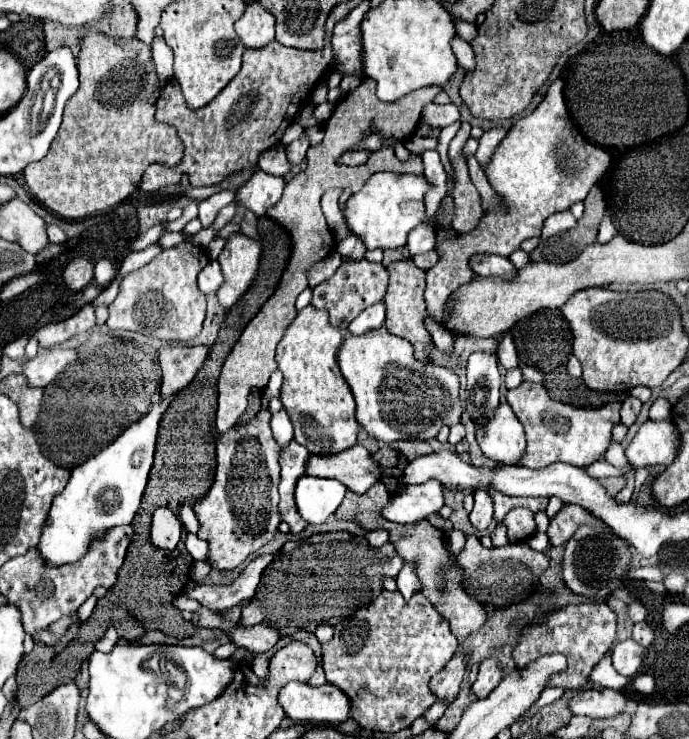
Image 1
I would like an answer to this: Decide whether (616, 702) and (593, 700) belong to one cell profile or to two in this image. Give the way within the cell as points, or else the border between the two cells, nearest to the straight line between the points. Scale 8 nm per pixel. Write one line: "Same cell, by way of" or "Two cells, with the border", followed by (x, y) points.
Same cell, by way of (604, 702)

